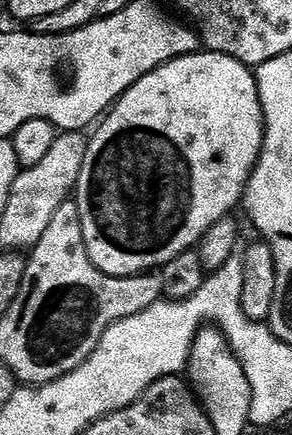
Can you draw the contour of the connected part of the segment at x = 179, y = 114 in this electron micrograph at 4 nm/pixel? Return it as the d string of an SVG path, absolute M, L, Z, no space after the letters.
M198 50L189 56L180 56L178 60L160 64L158 68L139 78L135 86L131 86L117 99L104 119L96 125L95 131L97 133L94 136L92 134L88 141L86 161L83 163L82 173L79 174L75 189L87 254L91 262L95 262L97 269L108 276L149 274L164 268L166 264L179 258L179 254L196 249L203 234L207 234L207 230L211 230L215 222L230 215L236 204L238 207L242 203L253 168L257 164L257 159L261 157L261 142L265 139L265 122L261 115L261 99L257 93L257 77L251 71L250 65L241 64L235 58L224 56L222 52Z

